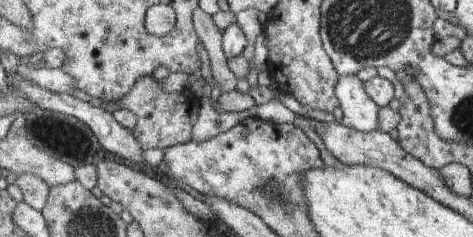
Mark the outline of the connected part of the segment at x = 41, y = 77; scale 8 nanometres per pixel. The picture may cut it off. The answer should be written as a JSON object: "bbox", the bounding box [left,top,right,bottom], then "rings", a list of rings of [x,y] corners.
{"bbox":[16,66,76,95],"rings":[[[19,66],[16,71],[27,82],[52,93],[70,95],[76,89],[74,78],[64,73],[62,69]]]}

